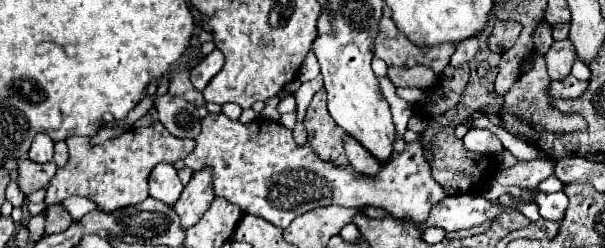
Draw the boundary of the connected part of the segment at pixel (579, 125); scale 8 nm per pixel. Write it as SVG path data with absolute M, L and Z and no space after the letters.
M541 54L533 56L533 68L523 74L517 84L505 94L503 98L503 106L501 106L501 126L511 132L515 138L525 140L527 144L535 146L537 144L537 134L543 130L549 132L581 132L585 130L585 118L581 114L563 114L559 110L553 108L553 96L549 94L549 76L547 76L547 68L545 68L545 58Z

